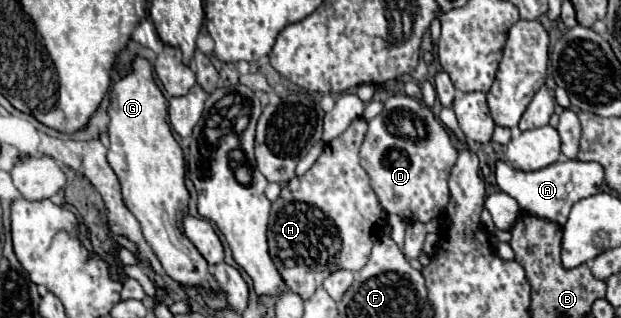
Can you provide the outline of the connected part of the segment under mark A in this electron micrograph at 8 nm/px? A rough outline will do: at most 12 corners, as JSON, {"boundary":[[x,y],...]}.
{"boundary":[[566,160],[536,172],[498,162],[496,182],[522,212],[564,226],[600,190],[598,162]]}

